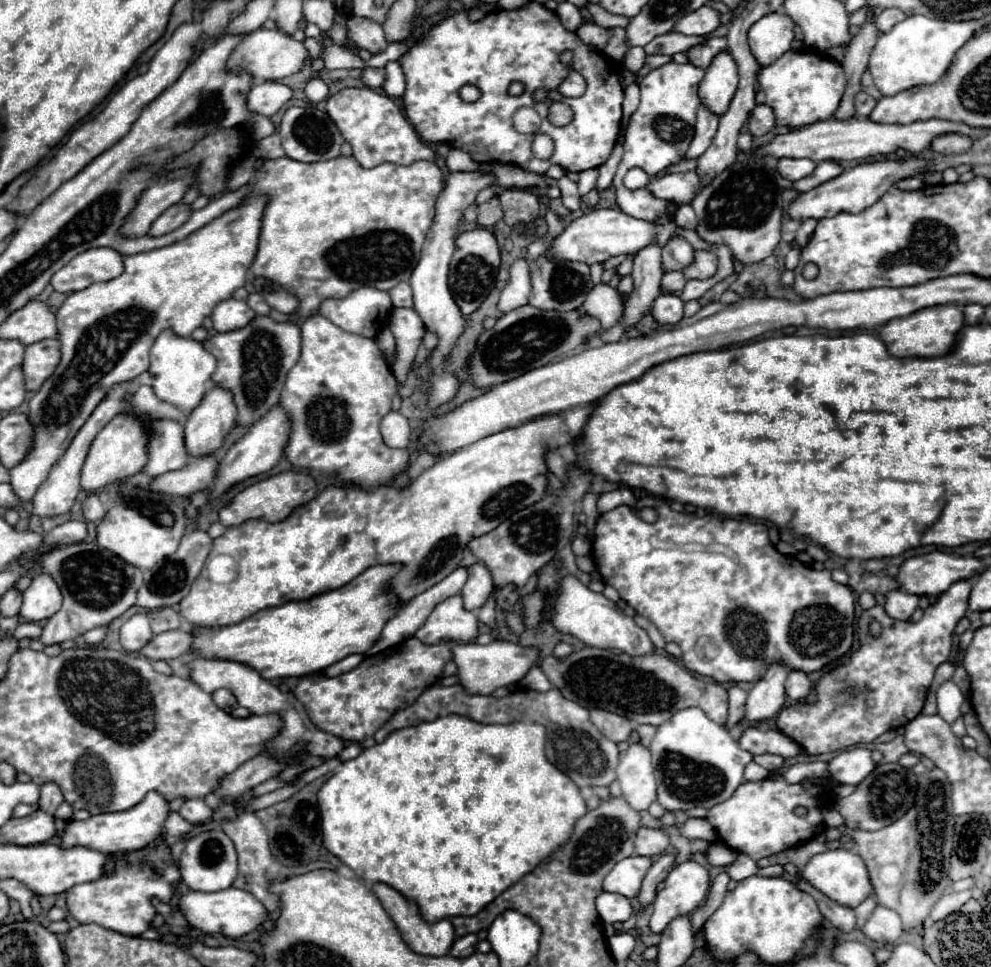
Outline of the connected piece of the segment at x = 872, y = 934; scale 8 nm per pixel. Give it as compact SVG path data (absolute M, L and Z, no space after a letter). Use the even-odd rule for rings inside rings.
M879 905L861 931L871 941L875 941L879 945L889 945L889 943L895 943L901 937L903 927L901 927L901 919L895 911L889 911L887 907Z

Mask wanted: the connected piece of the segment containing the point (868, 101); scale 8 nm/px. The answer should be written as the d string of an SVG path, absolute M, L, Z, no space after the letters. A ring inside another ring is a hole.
M859 91L859 93L855 95L855 113L861 115L861 117L869 117L869 113L871 113L873 107L875 107L875 103L877 103L877 101L875 101L871 95Z

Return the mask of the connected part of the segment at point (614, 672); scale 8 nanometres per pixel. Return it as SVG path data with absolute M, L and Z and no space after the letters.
M583 647L579 651L573 651L561 663L553 655L545 657L543 673L555 687L559 687L563 697L587 709L601 707L617 715L625 715L635 723L661 725L677 711L687 707L703 709L705 715L719 725L727 723L727 691L717 683L697 679L677 661L659 653L631 657L627 653Z

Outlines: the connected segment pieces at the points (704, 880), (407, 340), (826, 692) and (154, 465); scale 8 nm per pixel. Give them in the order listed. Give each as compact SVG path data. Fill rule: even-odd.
M691 859L675 865L663 883L665 887L657 891L649 921L653 933L661 933L677 915L689 915L699 907L711 885L709 871Z
M393 309L389 317L389 329L397 341L397 355L399 355L397 363L393 365L393 375L399 383L405 383L419 341L425 335L425 325L415 309Z
M969 581L953 583L915 623L887 617L881 605L863 611L857 621L859 649L847 663L819 677L813 687L817 695L813 703L783 707L777 715L777 729L807 753L821 755L859 743L871 743L881 733L907 725L921 713L937 665L951 657L953 631L957 621L967 613L969 591ZM871 619L883 625L883 633L877 639L867 633Z
M155 419L151 423L151 443L149 443L149 463L143 471L151 477L163 475L165 471L181 469L189 463L191 455L185 449L183 425L179 421Z

